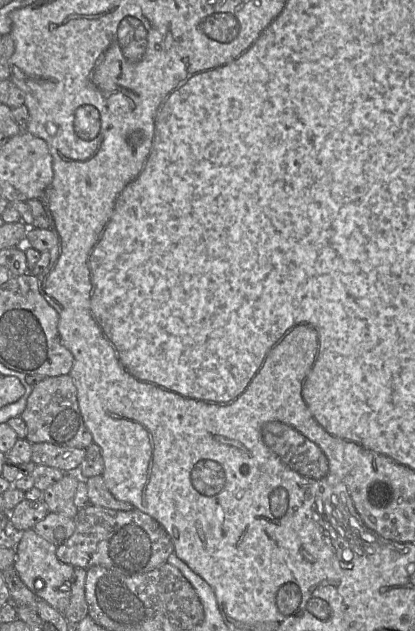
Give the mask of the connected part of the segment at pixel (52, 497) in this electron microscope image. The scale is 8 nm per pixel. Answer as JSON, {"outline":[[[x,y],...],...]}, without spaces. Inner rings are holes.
{"outline":[[[65,473],[64,476],[43,491],[43,501],[49,512],[75,518],[79,509],[74,503],[76,489],[80,482],[78,473]]]}

